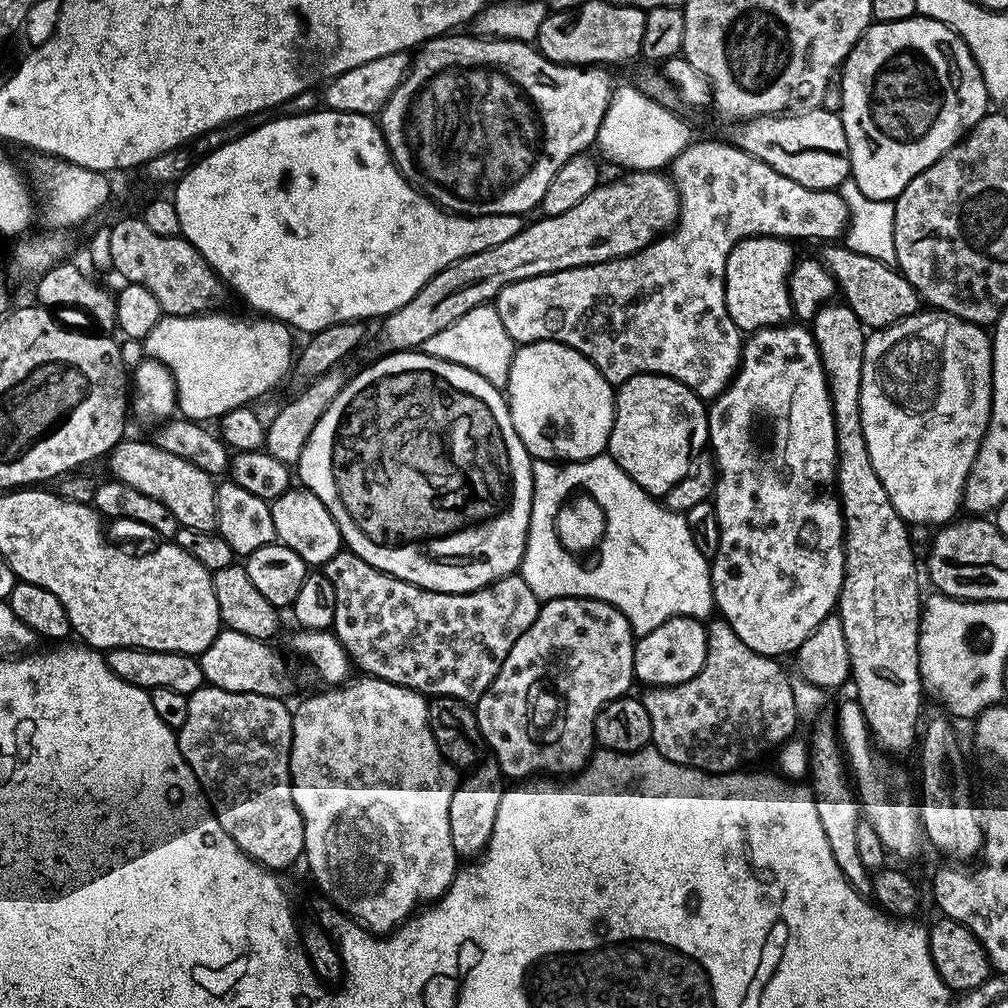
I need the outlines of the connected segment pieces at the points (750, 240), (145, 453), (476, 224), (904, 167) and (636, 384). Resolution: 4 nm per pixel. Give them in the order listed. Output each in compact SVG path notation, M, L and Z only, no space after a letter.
M745 236L732 247L726 262L726 310L741 333L775 328L792 316L788 277L792 275L793 245L779 236Z
M125 438L108 453L106 463L111 479L120 480L126 486L134 486L148 497L162 502L170 514L179 522L181 528L213 531L216 527L216 489L217 481L206 470L198 470L186 458L166 454L154 442Z
M327 110L283 115L277 120L268 120L257 128L249 127L244 135L221 143L221 148L214 149L209 156L201 155L192 169L174 185L180 235L192 243L198 254L202 254L202 258L220 275L229 289L232 291L233 288L256 311L253 313L280 320L297 333L304 332L303 334L311 334L347 320L368 322L371 321L371 316L383 318L406 306L406 302L410 302L410 298L414 298L414 294L418 294L418 290L422 290L422 286L426 286L426 282L446 266L458 262L463 256L490 250L490 246L502 246L502 242L510 242L514 234L524 229L525 221L514 214L461 216L441 208L436 201L429 200L396 169L384 135L380 133L379 123L371 116Z
M913 18L902 22L886 22L885 24L879 22L869 24L859 42L853 46L850 54L845 58L839 80L840 110L838 115L842 126L846 130L846 142L848 143L850 162L852 163L851 177L858 184L858 190L866 198L895 201L896 197L902 194L902 190L906 190L906 186L915 176L922 174L922 170L926 170L934 162L938 162L938 158L942 158L942 154L946 154L946 150L954 147L960 137L967 136L968 131L984 117L989 111L988 107L990 107L986 82L982 78L975 58L972 57L972 51L964 45L964 39L953 28L948 28L942 22L927 18Z
M645 372L615 389L616 413L606 449L615 464L651 496L663 498L690 470L690 462L708 443L705 401L673 376Z

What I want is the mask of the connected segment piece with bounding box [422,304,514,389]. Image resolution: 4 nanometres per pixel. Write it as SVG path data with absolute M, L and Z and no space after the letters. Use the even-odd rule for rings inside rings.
M483 304L458 318L446 330L438 330L434 338L426 338L422 351L428 356L436 356L439 360L448 360L458 366L466 366L494 387L503 389L508 382L510 362L514 351L514 342L510 334L506 334L506 326L502 326L502 318L498 318L498 310L492 304Z

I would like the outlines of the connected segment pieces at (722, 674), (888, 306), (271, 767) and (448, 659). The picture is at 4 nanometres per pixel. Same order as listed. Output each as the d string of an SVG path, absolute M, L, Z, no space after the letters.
M723 618L713 619L711 623L707 625L708 649L702 670L698 670L694 678L669 688L649 687L642 699L646 714L650 714L651 747L681 768L698 768L709 774L728 774L743 769L740 767L747 760L756 760L771 748L772 751L779 749L795 733L792 731L796 728L798 713L792 680L784 673L781 661L750 650L750 646L746 646L746 642L734 634Z
M828 242L821 248L824 249L818 252L818 259L836 280L843 303L848 304L850 310L854 310L854 314L863 322L865 329L889 328L897 324L899 320L910 318L915 312L921 311L920 295L895 267L884 265L864 254L855 253L840 242Z
M205 686L194 690L188 695L188 705L190 710L186 714L186 722L176 732L176 741L180 747L182 758L190 766L192 773L198 778L200 787L204 790L204 795L208 798L208 807L216 815L216 820L234 838L234 842L255 864L261 864L269 870L281 870L288 868L304 854L304 823L302 814L298 814L298 806L294 806L294 794L292 793L292 775L290 774L290 754L292 753L292 712L284 705L283 699L275 696L263 696L262 694L250 694L249 692L231 692L221 688Z
M341 550L322 566L326 578L334 586L334 622L331 631L361 673L376 676L398 686L406 686L425 698L445 696L475 702L494 682L510 646L530 630L540 613L541 600L526 586L519 574L504 576L486 588L473 592L435 592L394 578L358 558L358 554Z

